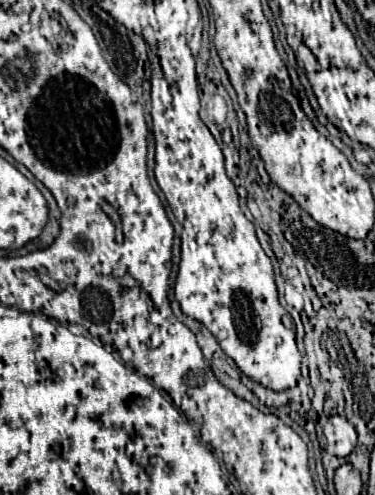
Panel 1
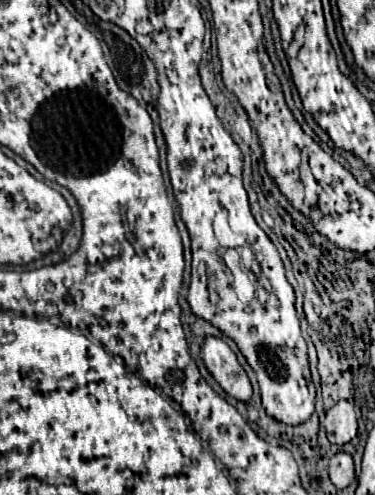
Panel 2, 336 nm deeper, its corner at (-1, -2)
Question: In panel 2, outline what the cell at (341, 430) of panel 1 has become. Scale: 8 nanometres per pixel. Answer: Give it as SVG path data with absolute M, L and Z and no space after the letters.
M338 401L332 409L326 411L324 427L326 427L330 443L338 447L346 445L352 437L356 437L356 431L358 431L354 405L348 401Z

